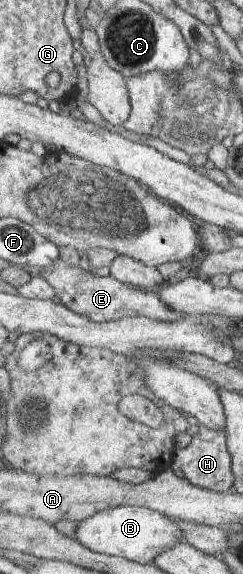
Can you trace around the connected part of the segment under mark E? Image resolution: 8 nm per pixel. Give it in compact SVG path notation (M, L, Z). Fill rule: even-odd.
M58 261L42 268L38 273L53 287L61 304L74 312L86 316L94 322L106 322L121 318L148 316L154 320L182 320L185 314L170 310L158 293L146 292L145 289L132 287L116 280L111 274L107 277L98 277L92 272L81 269L79 266L66 265Z

